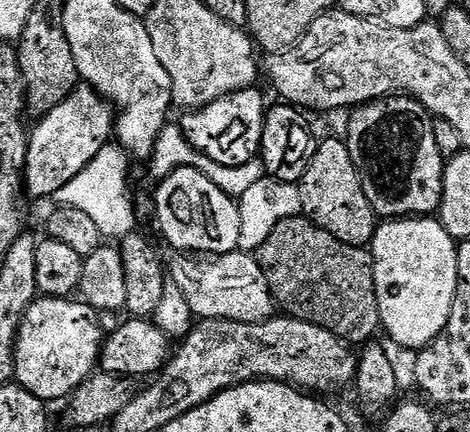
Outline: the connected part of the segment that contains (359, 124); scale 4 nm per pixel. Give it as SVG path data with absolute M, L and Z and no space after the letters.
M397 94L351 109L346 143L362 178L362 190L380 218L428 218L439 213L444 156L434 142L434 119L417 100Z

